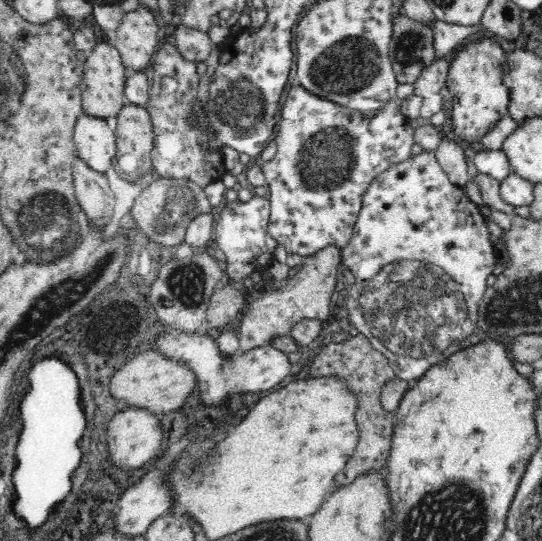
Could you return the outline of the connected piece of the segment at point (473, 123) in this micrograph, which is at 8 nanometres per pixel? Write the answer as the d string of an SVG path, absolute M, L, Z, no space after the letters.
M482 37L448 56L450 65L446 85L453 93L450 117L457 138L479 142L499 119L509 115L509 88L503 84L502 78L506 54L494 38Z

